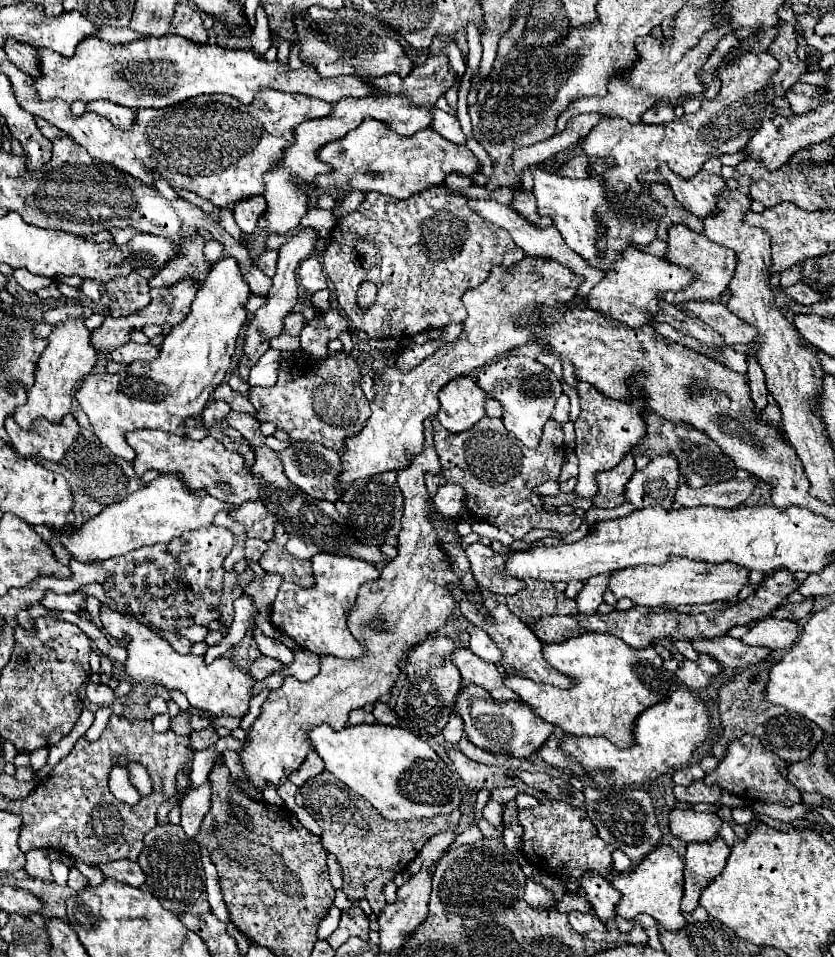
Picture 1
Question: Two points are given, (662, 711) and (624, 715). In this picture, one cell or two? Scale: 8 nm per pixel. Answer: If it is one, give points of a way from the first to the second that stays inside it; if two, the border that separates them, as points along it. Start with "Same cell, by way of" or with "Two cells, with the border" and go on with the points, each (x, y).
Two cells, with the border (633, 742), (632, 729), (637, 716), (640, 716), (641, 712), (650, 708), (653, 704), (663, 702), (663, 700), (669, 698), (673, 692), (679, 689)

